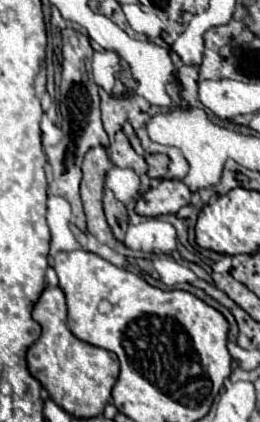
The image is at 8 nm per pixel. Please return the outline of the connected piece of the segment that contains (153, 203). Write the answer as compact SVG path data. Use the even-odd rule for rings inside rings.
M162 179L158 187L148 189L136 203L136 213L146 217L158 217L168 213L178 213L180 207L188 205L192 191L184 181Z

